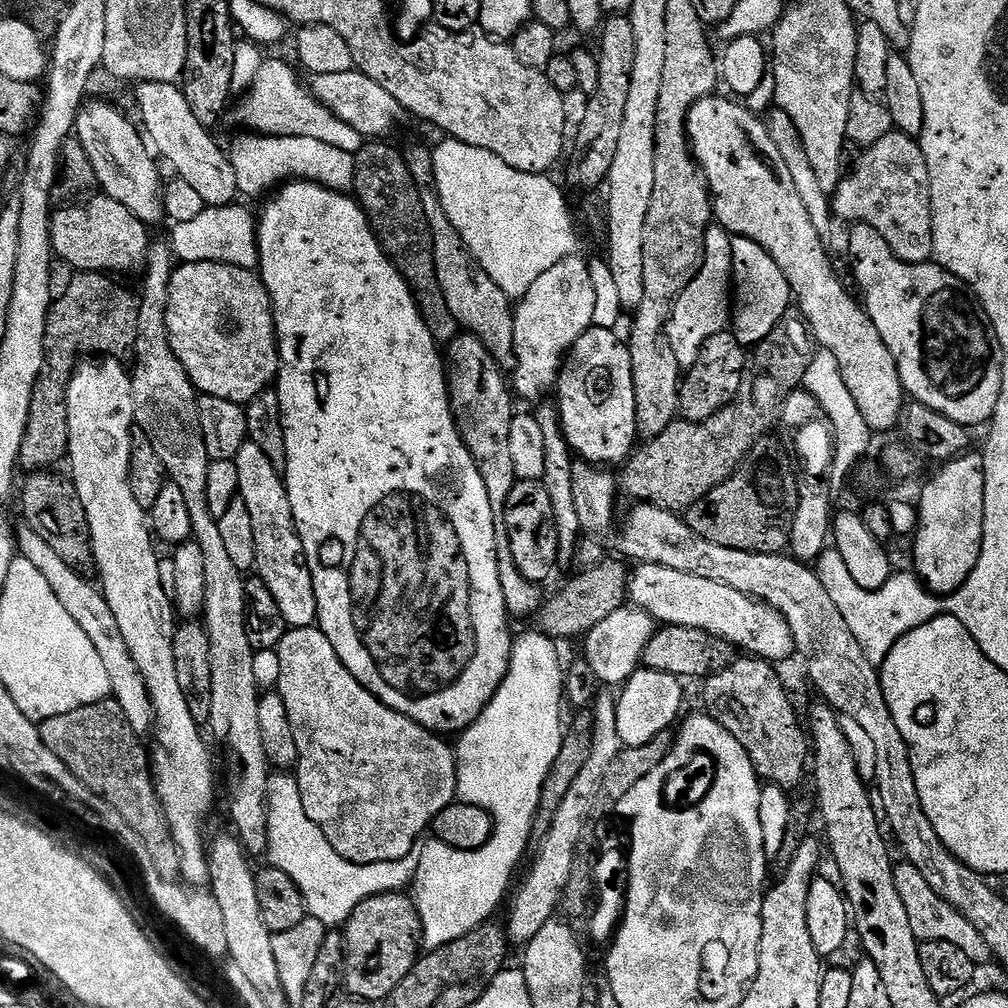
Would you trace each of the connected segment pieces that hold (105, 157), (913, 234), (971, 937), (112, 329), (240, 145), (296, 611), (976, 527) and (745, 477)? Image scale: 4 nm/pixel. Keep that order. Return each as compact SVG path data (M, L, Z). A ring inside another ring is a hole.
M89 101L76 116L74 134L90 156L99 189L108 197L124 204L128 210L132 210L147 226L154 226L154 223L165 217L164 184L156 166L157 159L139 127L136 124L135 126L106 103Z
M893 130L886 138L878 138L878 142L867 145L858 166L841 179L838 190L830 199L837 221L845 220L848 226L865 224L878 230L902 262L927 264L933 259L930 170L919 139Z
M907 862L897 863L896 885L898 894L902 894L902 906L906 906L906 914L910 914L910 926L914 926L914 934L917 940L945 940L953 946L958 946L958 950L966 950L966 958L970 958L976 965L984 966L990 960L990 953L982 934L970 922L963 913L934 892L930 882L922 878L922 873L914 865Z
M75 271L72 274L70 282L67 284L62 296L60 295L53 301L52 309L48 312L48 321L46 322L46 338L44 339L44 370L40 373L40 380L36 383L36 389L32 395L32 405L30 406L30 414L28 415L28 425L26 426L26 434L22 438L22 446L20 447L20 462L19 467L25 468L25 473L31 474L41 470L51 469L56 466L60 460L65 459L68 450L68 438L69 438L69 424L68 424L68 406L67 406L67 390L69 384L69 378L72 377L75 372L76 365L81 361L81 358L88 358L91 356L103 356L106 358L122 358L123 355L128 352L131 353L137 342L138 332L138 306L139 299L134 292L130 292L128 289L116 284L109 275L101 272L82 272Z
M239 133L240 136L228 148L236 173L239 193L244 197L258 196L293 179L310 180L336 192L349 193L353 189L355 155L346 150L329 146L314 138L290 136L266 136L260 133Z
M246 442L238 450L238 454L235 458L236 469L238 470L238 486L240 491L238 496L242 501L246 502L246 507L250 510L251 525L254 526L254 546L256 547L256 564L255 571L258 573L258 578L262 582L266 582L266 586L270 586L270 594L274 594L274 598L278 601L278 610L282 610L282 618L286 618L289 628L310 628L317 623L316 615L318 614L318 598L314 594L314 582L312 581L312 575L308 569L308 559L304 553L304 547L302 546L302 538L298 534L296 529L296 523L294 522L294 514L290 510L290 498L288 497L288 491L284 485L284 478L281 469L274 466L274 462L270 462L270 458L266 458L266 454L262 454L262 449L258 446L254 446L251 442Z
M969 450L941 467L940 473L920 492L919 524L914 533L915 547L910 556L916 559L914 571L924 582L925 588L937 594L957 592L970 578L978 558L982 554L984 537L984 458L979 451Z
M772 439L759 440L729 480L688 509L686 519L694 534L706 538L706 542L747 552L780 554L789 547L799 502L797 473L788 472L784 465L788 456L783 446Z

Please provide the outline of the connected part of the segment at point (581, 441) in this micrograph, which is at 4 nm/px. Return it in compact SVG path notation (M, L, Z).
M587 328L564 357L554 389L566 442L581 461L597 466L623 465L638 444L630 350L616 334L611 328Z

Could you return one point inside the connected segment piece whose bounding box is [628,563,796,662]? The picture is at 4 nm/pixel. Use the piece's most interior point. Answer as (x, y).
(674, 599)

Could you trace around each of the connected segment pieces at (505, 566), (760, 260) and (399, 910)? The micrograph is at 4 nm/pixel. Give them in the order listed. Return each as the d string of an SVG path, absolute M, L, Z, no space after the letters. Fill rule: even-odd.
M471 334L457 335L446 348L446 375L448 378L448 401L452 404L452 417L456 419L456 428L460 432L466 450L470 450L470 458L474 458L474 466L478 466L478 474L482 474L482 482L486 482L486 494L490 494L490 510L494 510L494 526L496 529L496 549L498 550L498 578L502 578L502 596L506 598L509 617L535 617L544 603L545 593L540 593L541 585L534 580L522 578L522 570L514 563L514 554L510 551L510 538L504 529L504 507L506 498L510 498L510 490L514 490L517 479L514 474L514 461L510 455L510 422L514 415L512 409L513 393L509 381L500 373L500 364L495 360L493 349L487 348L480 337Z
M732 236L732 287L734 303L730 308L730 331L736 341L745 346L761 344L780 319L789 315L791 308L788 307L794 304L792 287L786 274L778 270L778 262L774 262L756 240L745 236Z
M407 891L387 892L366 898L343 925L344 982L352 998L383 1002L410 974L422 948L422 922L415 899ZM408 895L408 896L407 896ZM417 951L417 952L416 952Z

